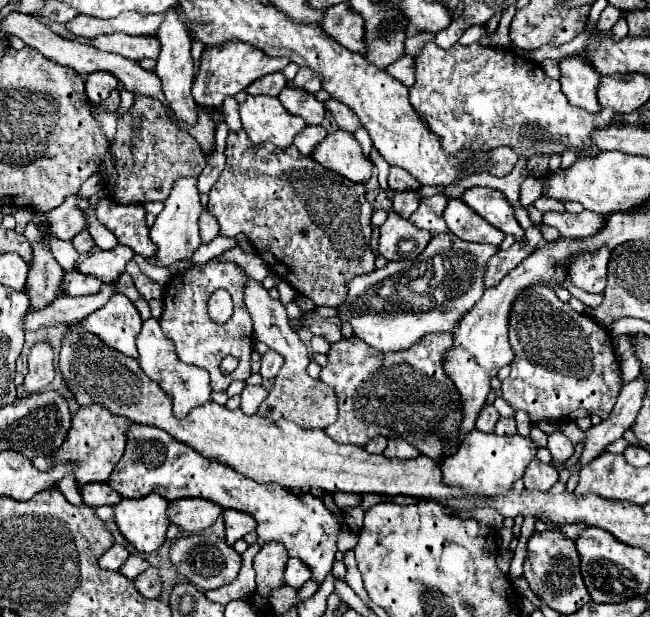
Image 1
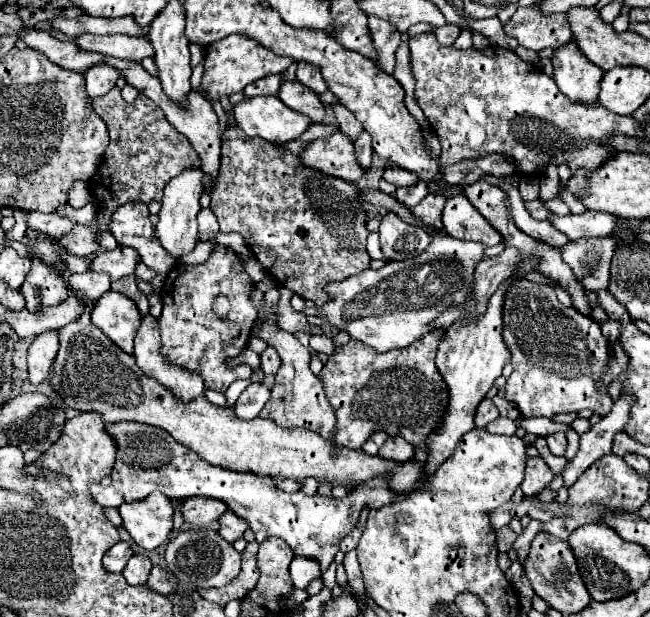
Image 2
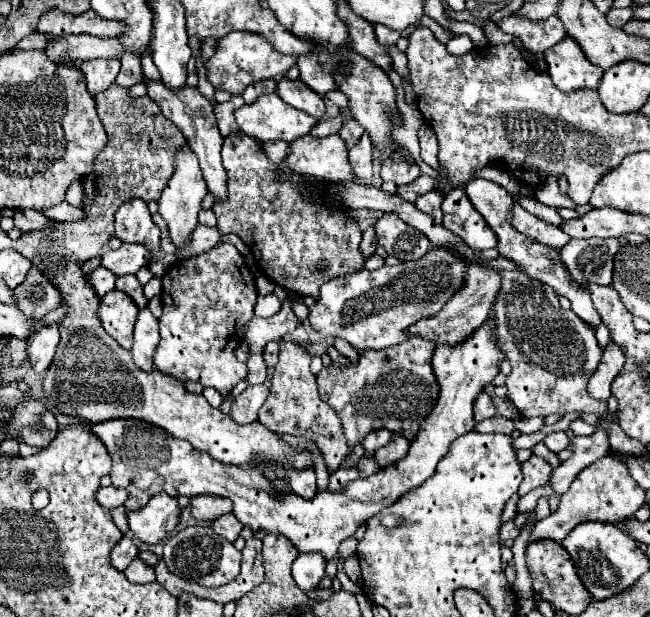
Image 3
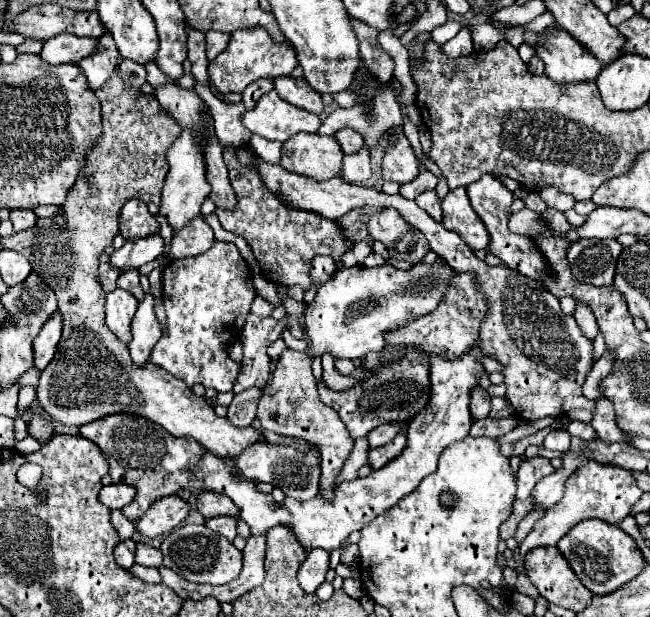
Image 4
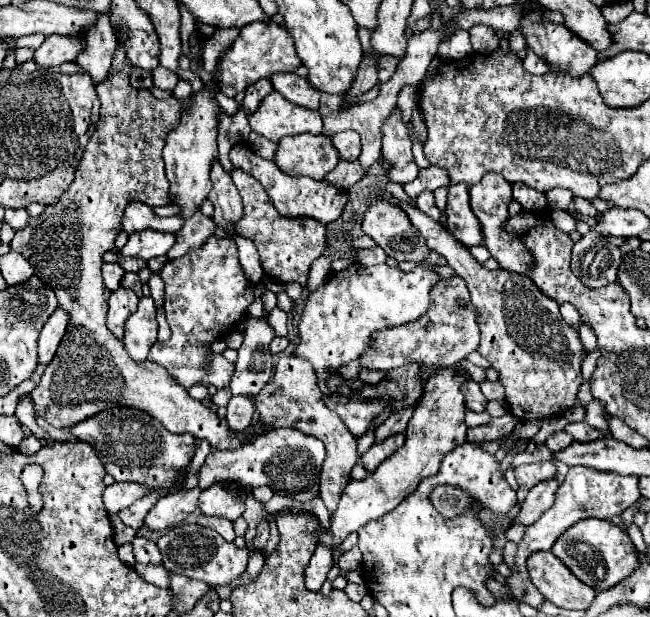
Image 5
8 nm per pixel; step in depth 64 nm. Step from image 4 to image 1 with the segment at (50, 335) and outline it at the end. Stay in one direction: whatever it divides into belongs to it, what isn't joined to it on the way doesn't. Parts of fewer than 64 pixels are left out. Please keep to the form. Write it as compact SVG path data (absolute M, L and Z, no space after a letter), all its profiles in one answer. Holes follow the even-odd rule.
M40 342L36 344L32 350L30 350L30 356L28 356L28 374L22 382L22 386L18 386L18 398L26 398L26 396L32 396L34 392L40 392L44 390L56 376L56 370L54 370L54 352L48 344Z

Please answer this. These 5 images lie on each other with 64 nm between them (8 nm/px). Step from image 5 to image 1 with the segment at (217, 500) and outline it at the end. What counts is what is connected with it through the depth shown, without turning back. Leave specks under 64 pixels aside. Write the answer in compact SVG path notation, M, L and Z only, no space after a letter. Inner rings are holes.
M180 498L168 504L166 516L170 524L178 526L178 530L186 534L198 534L210 528L220 512L222 510L214 502L200 500L200 498Z

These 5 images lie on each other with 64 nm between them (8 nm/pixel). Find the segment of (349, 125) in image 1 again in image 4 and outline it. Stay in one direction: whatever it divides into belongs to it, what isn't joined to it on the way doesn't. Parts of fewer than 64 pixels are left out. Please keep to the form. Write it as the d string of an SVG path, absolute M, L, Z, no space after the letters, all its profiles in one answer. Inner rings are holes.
M342 128L342 130L338 130L334 136L336 136L336 140L340 142L344 154L354 154L354 152L358 152L358 150L362 148L362 144L364 144L364 138L362 138L360 132L356 132L354 128Z

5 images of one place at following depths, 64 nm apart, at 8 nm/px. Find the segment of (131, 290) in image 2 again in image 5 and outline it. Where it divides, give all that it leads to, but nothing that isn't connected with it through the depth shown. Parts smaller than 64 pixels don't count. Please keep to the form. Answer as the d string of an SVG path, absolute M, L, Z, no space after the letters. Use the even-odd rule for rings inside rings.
M126 272L124 278L120 280L120 286L128 288L128 290L134 290L136 296L142 298L142 282L140 282L140 278L138 278L136 272Z

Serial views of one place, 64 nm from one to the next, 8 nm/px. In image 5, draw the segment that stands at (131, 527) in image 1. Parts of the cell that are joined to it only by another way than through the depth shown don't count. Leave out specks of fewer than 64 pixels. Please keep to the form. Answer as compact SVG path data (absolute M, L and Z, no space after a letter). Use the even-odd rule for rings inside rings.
M194 488L190 492L166 494L162 500L158 500L152 506L152 510L144 520L144 526L152 532L164 532L168 528L182 524L182 520L196 510L198 496L200 496L200 488Z

